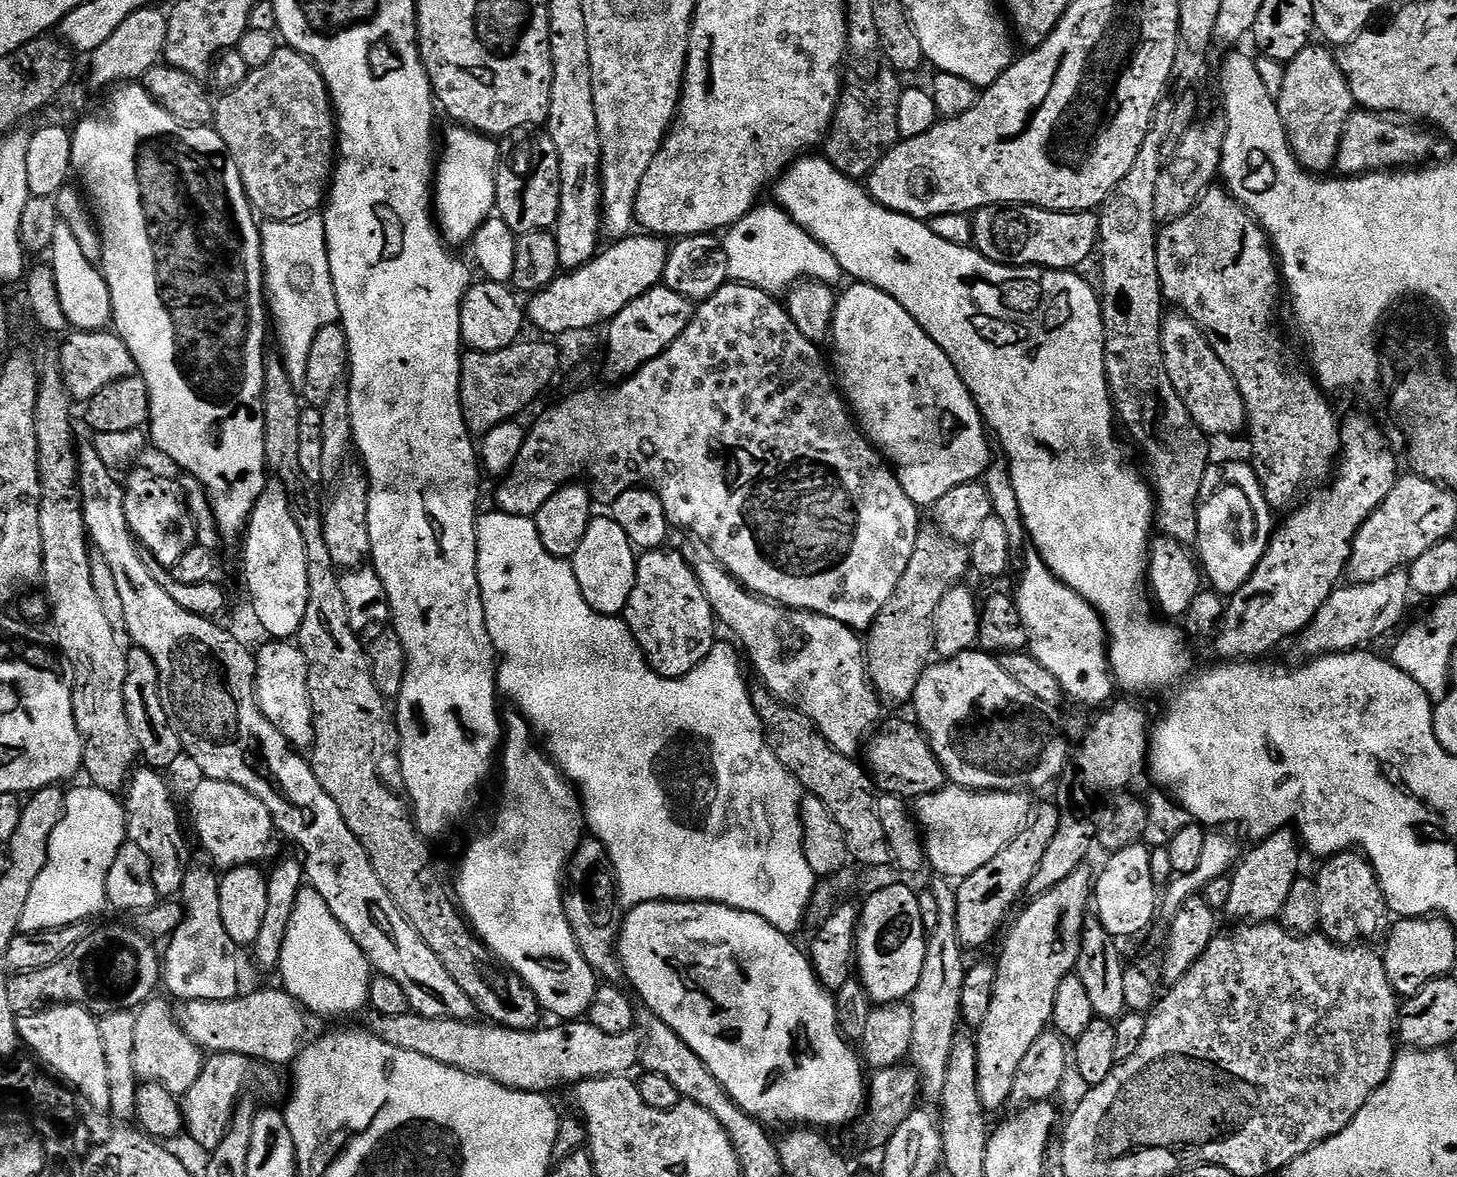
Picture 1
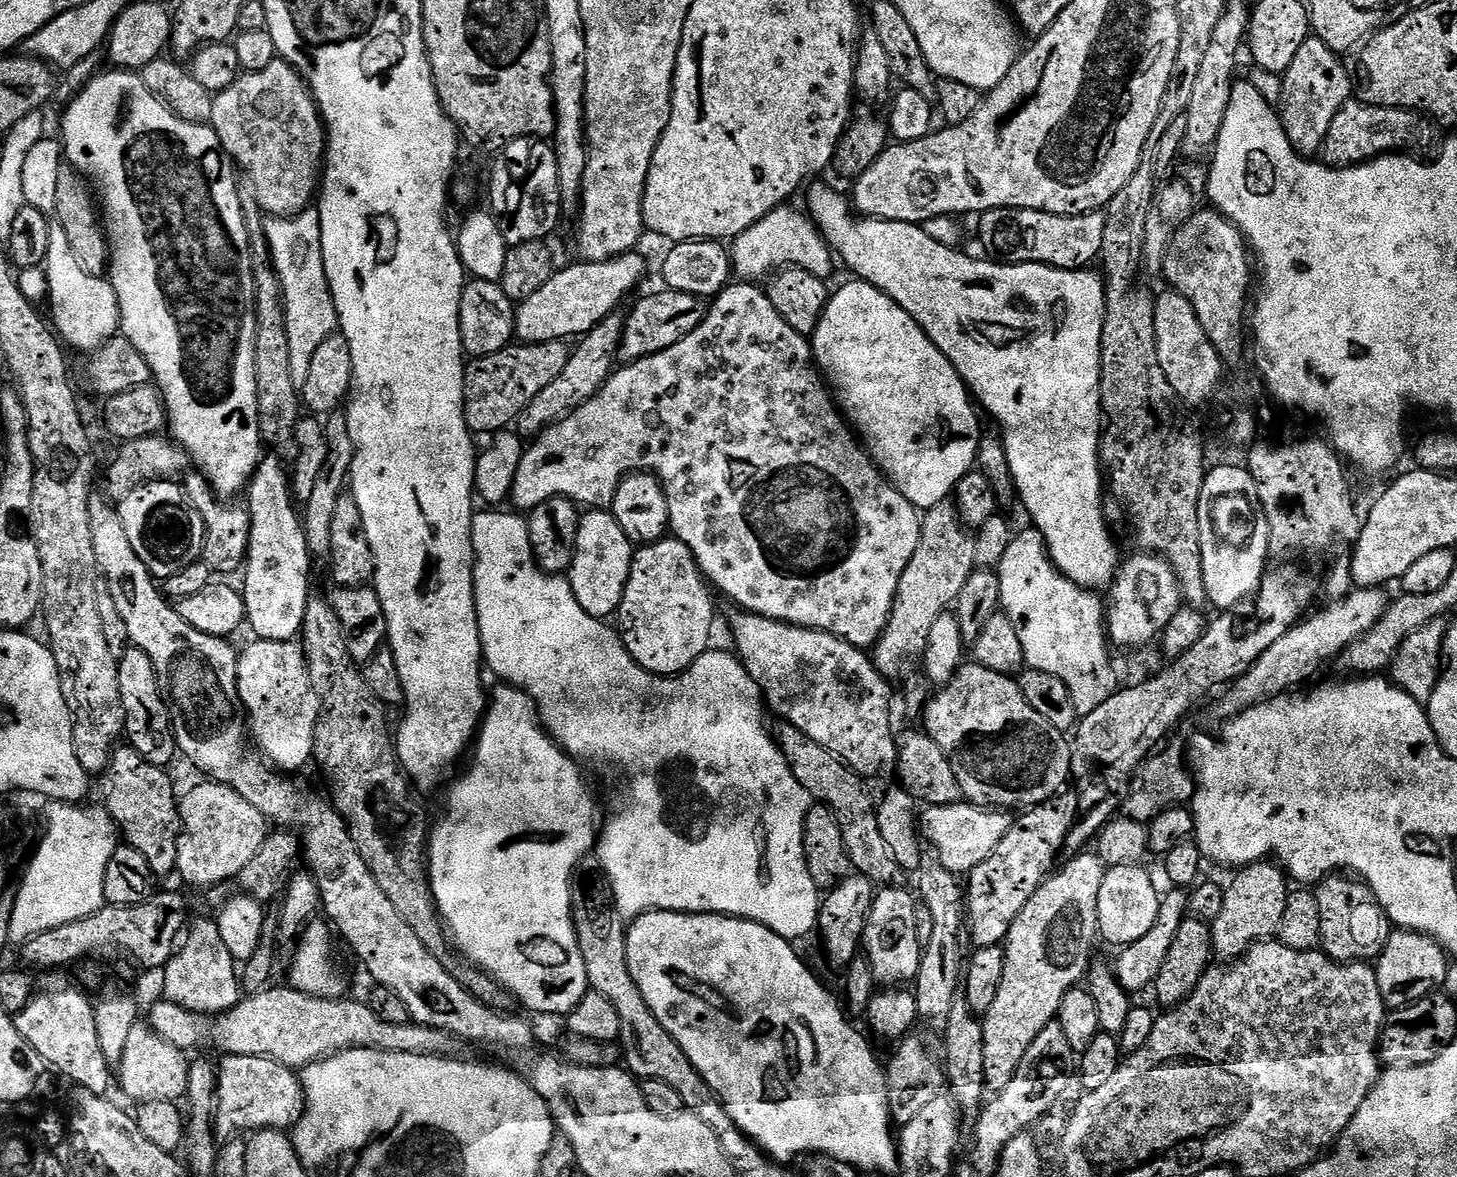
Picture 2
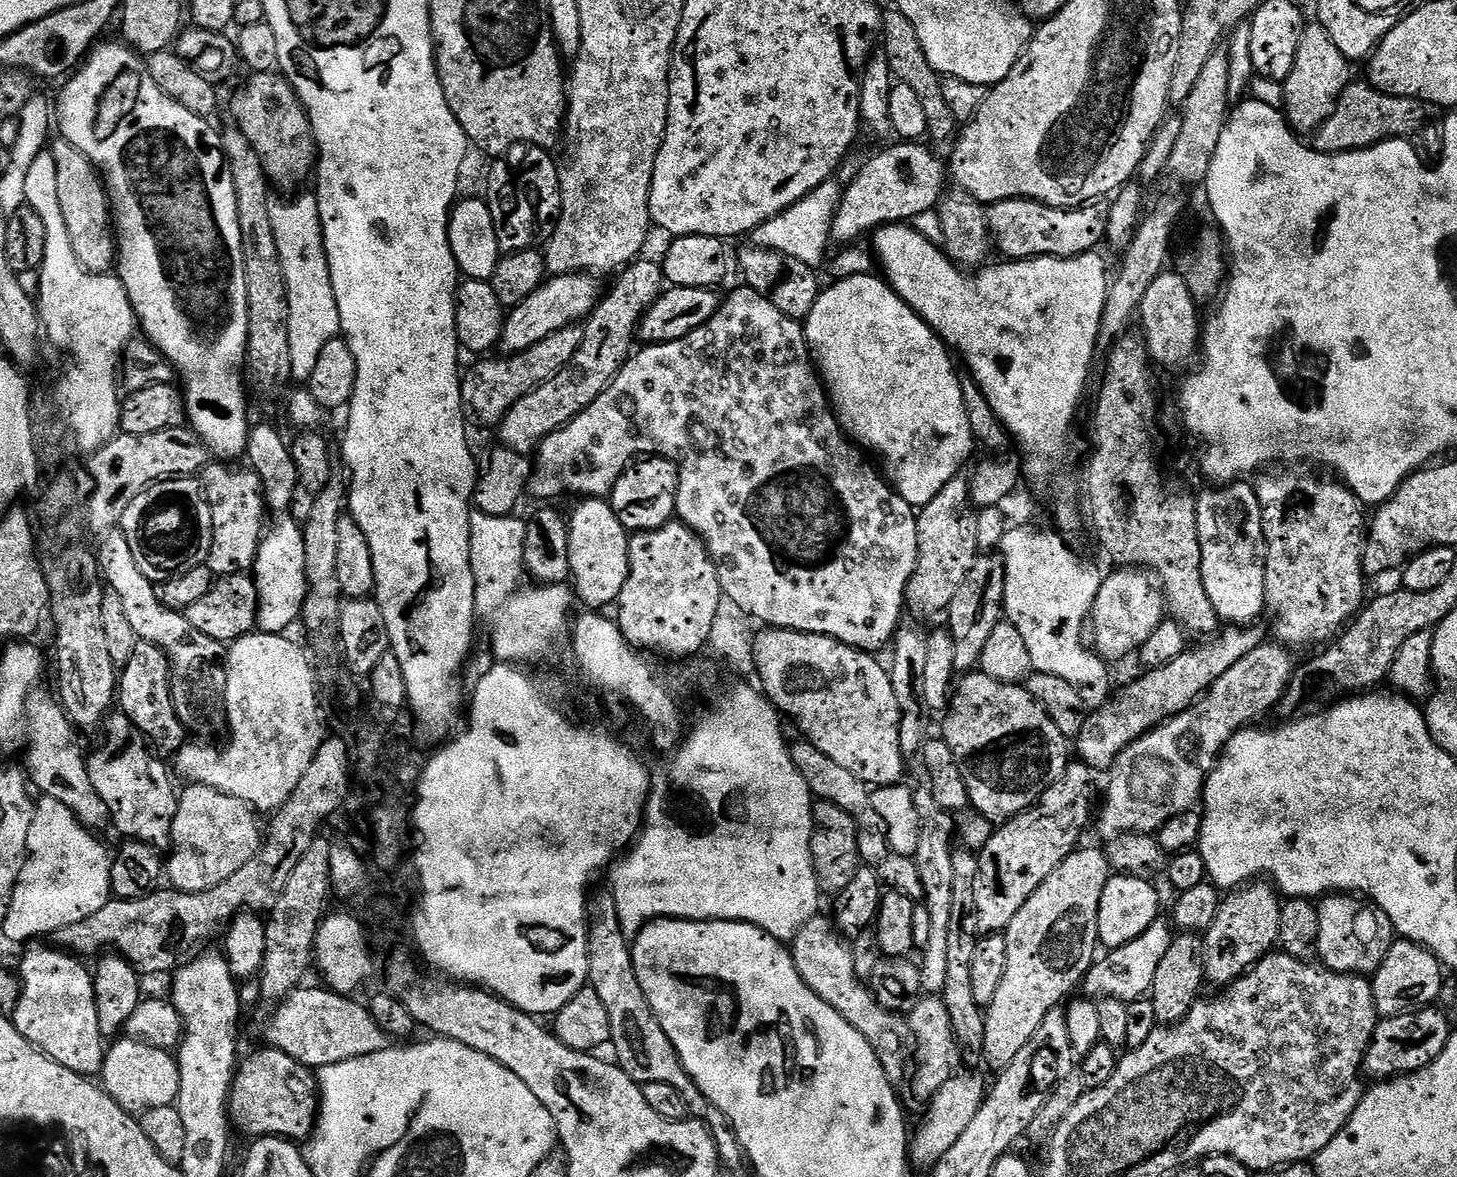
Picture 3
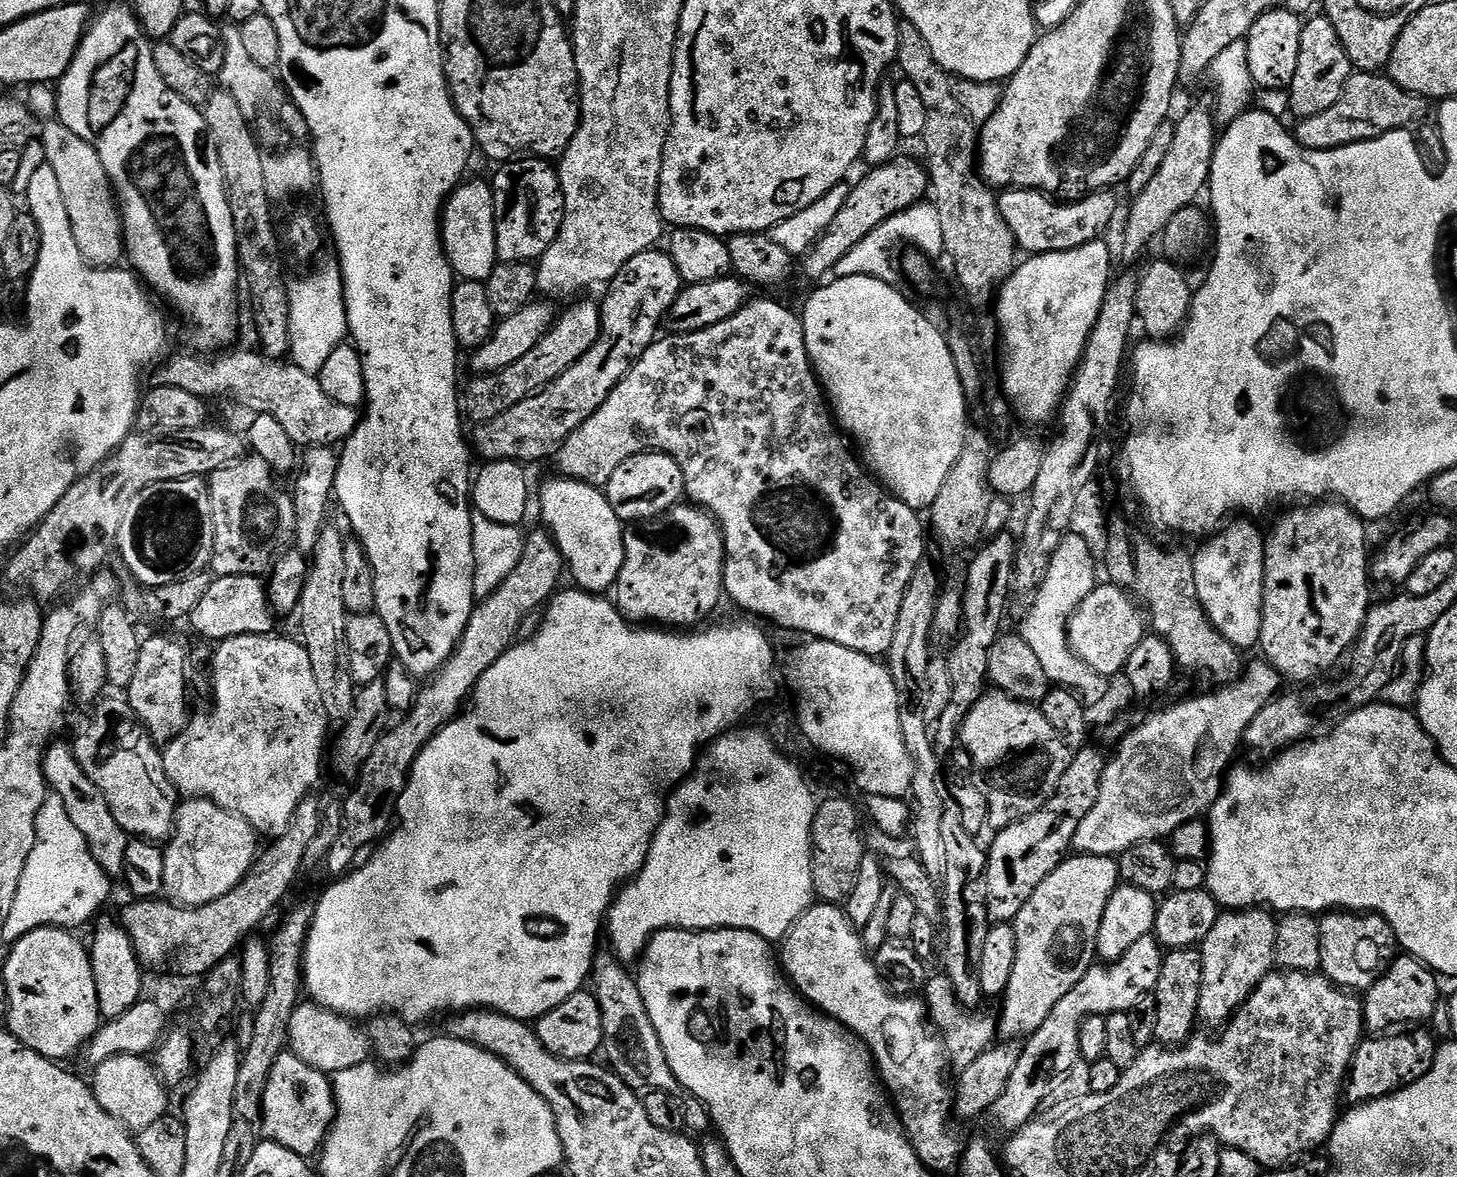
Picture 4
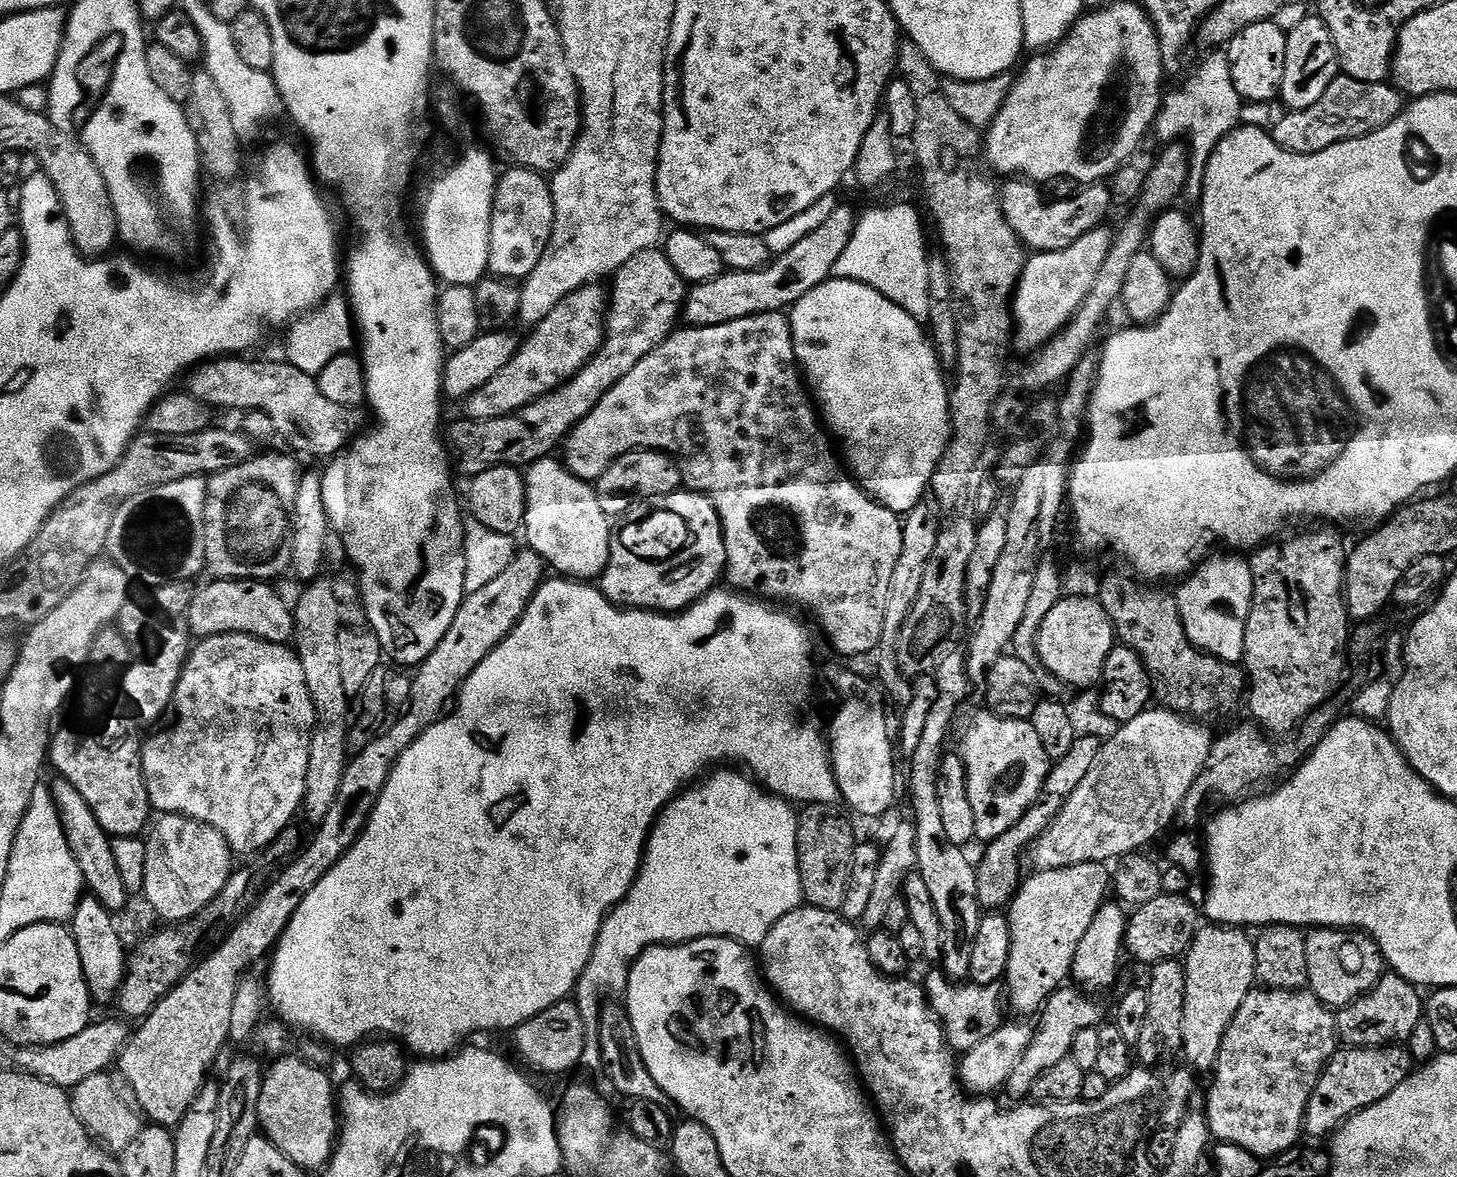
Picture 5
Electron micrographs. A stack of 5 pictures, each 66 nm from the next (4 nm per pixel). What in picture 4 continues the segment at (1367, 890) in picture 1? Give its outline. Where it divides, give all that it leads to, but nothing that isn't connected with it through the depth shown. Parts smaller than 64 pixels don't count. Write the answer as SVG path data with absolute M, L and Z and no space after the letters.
M1332 910L1319 917L1321 962L1319 971L1345 990L1367 990L1398 955L1396 935L1379 914L1360 915L1347 910Z

